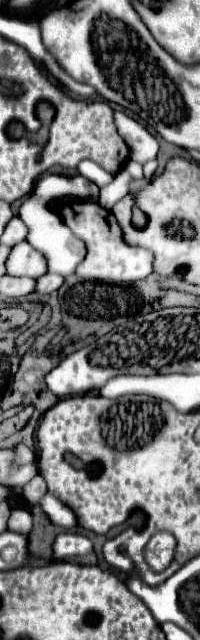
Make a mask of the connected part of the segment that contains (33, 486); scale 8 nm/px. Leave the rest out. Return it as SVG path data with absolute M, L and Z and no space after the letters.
M34 476L24 488L22 488L22 496L26 498L26 502L30 504L36 504L38 498L46 492L46 482L42 476Z

